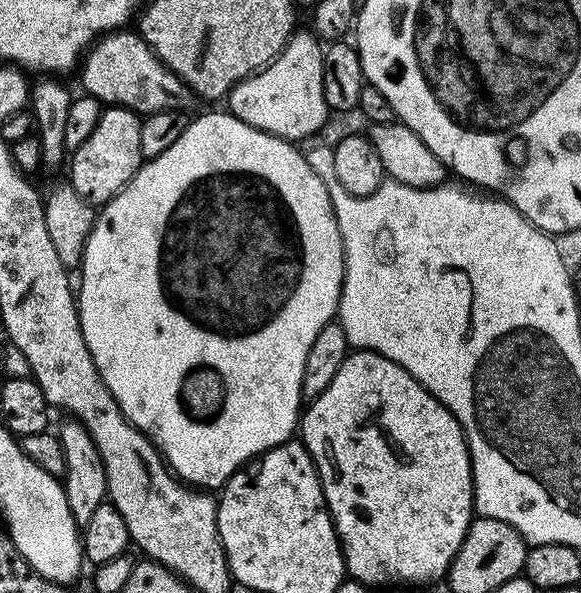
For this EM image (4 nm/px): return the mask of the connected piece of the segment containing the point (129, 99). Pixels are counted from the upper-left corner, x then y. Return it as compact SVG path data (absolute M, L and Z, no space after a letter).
M113 31L97 37L92 42L79 66L80 85L87 96L98 99L101 106L121 105L141 115L170 111L171 109L191 110L194 94L181 77L174 75L158 55L148 46L139 32Z

